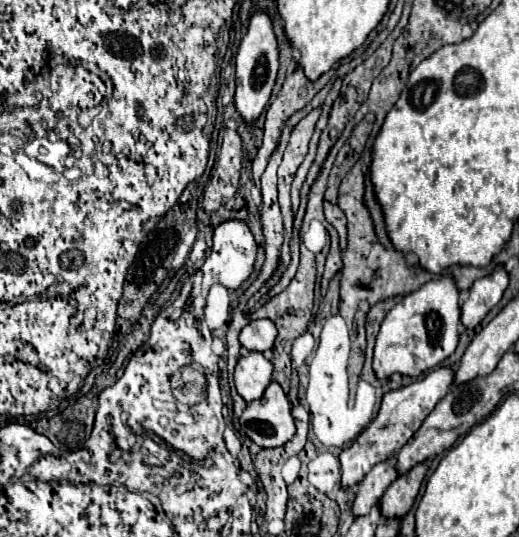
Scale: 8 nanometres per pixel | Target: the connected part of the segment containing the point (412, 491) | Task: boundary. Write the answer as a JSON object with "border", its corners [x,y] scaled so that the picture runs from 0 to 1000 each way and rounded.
{"border":[[[805,862],[802,870],[794,870],[786,881],[771,885],[736,922],[732,929],[732,944],[736,944],[736,959],[740,963],[778,963],[790,944],[802,933],[802,922],[809,914],[813,892],[825,877],[825,862]]]}

